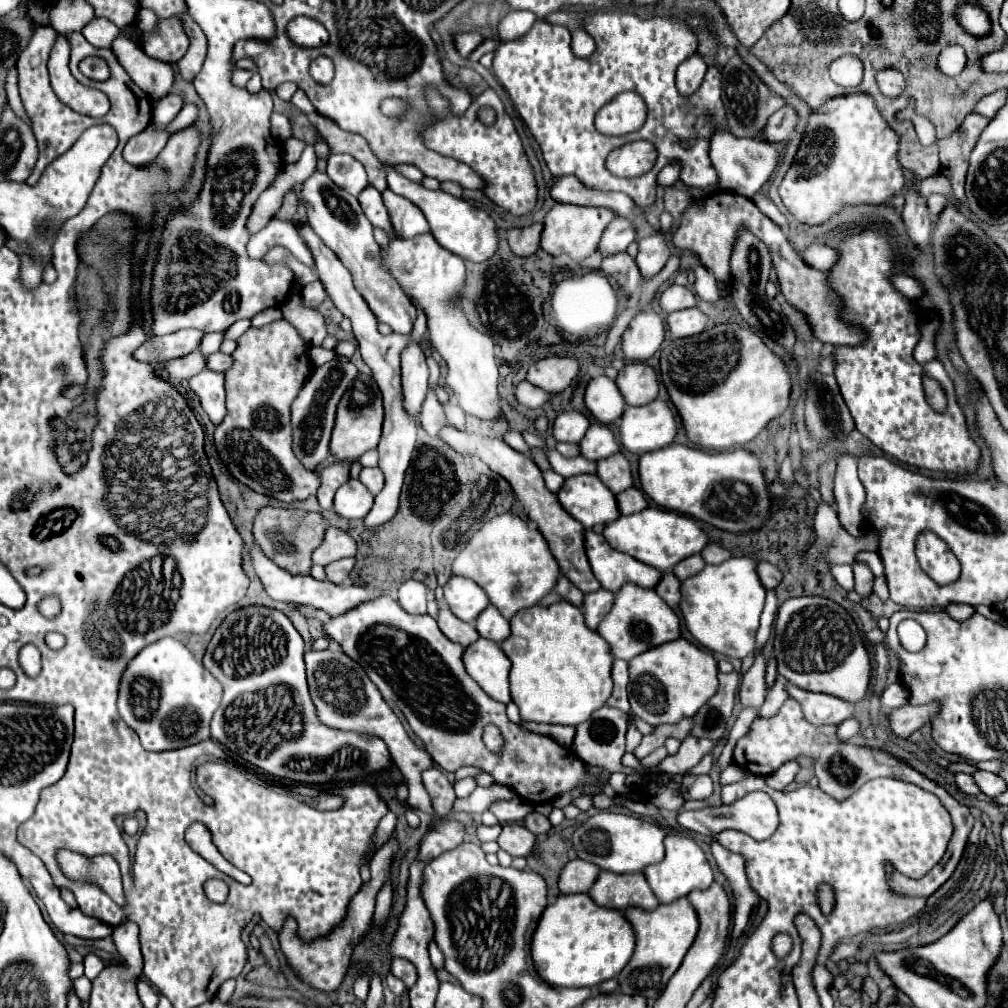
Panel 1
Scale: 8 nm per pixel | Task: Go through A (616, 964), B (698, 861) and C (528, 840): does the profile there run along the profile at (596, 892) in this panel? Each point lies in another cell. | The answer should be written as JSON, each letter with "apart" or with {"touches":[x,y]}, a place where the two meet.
{"A":{"touches":[602,906]},"B":{"touches":[650,887]},"C":"apart"}

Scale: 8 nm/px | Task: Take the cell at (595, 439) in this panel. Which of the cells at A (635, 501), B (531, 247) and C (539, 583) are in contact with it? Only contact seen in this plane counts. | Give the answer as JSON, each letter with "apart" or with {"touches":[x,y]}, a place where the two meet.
{"A":"apart","B":"apart","C":"apart"}

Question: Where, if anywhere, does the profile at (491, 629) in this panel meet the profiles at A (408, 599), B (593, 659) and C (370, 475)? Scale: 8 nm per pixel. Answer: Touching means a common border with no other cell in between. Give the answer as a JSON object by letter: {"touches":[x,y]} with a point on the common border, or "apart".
{"A":"apart","B":{"touches":[509,633]},"C":"apart"}

